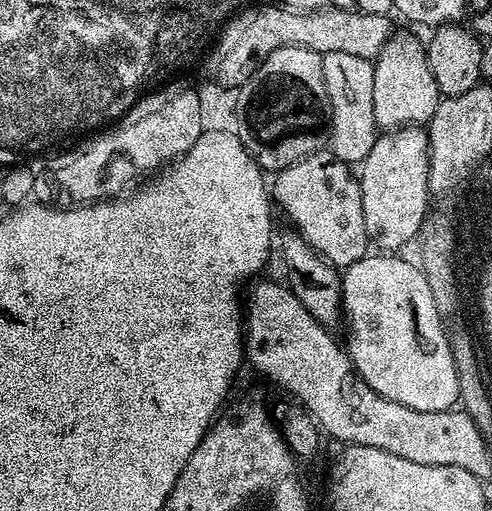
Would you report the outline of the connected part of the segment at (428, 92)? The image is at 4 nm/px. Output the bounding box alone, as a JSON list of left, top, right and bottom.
[372,31,441,130]

